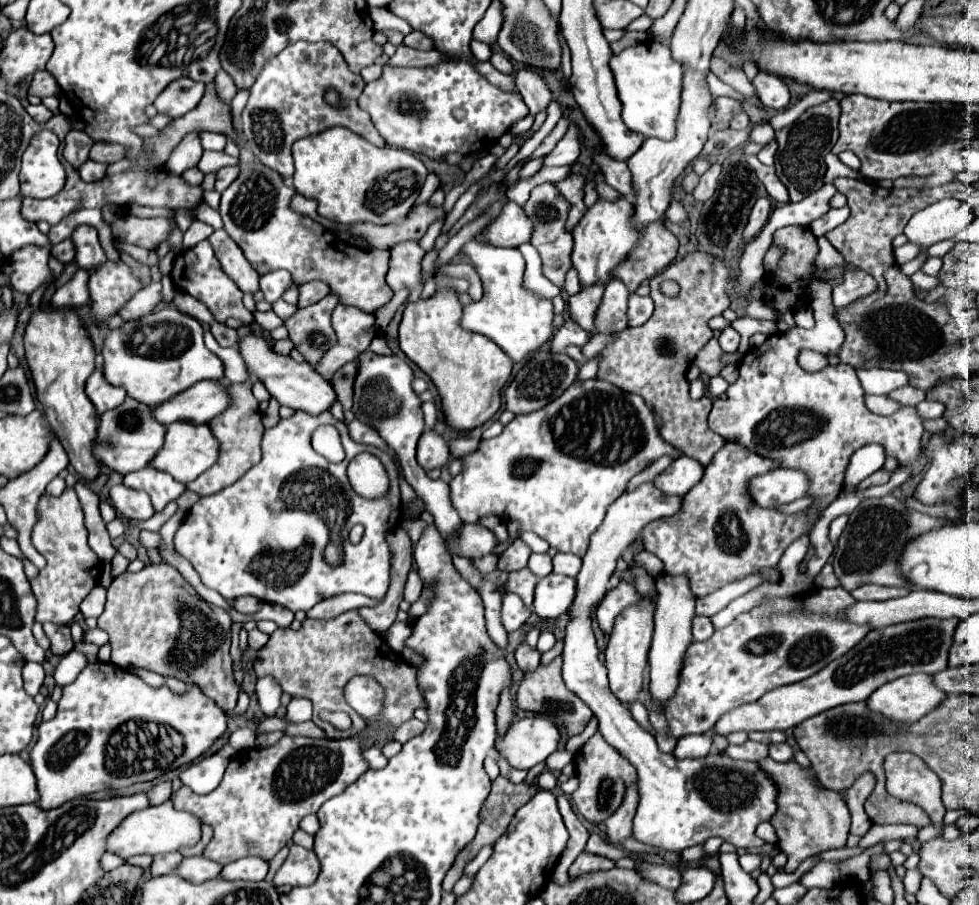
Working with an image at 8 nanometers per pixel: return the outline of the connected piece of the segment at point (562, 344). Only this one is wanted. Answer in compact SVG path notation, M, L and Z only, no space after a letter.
M567 319L555 333L553 343L551 343L551 351L563 351L567 345L579 345L583 347L585 343L589 343L591 335L587 331L583 331L575 321Z

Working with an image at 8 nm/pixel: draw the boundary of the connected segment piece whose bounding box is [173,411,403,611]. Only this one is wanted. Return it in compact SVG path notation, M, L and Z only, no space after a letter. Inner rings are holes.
M295 411L293 417L281 419L275 427L263 433L261 449L263 449L263 459L251 471L247 471L239 481L221 489L219 493L201 497L187 511L187 517L183 519L173 539L175 551L193 565L205 587L215 589L217 593L221 593L225 599L231 601L241 595L253 595L259 601L283 605L291 611L309 611L325 597L335 597L341 593L361 593L381 601L389 587L389 547L385 541L385 533L389 529L395 529L403 515L399 481L391 455L373 445L363 445L353 441L349 437L345 423L339 423L329 411L317 417L307 415L303 411ZM321 425L335 425L339 429L341 443L345 449L345 459L337 465L329 463L311 447L311 433ZM365 451L379 457L389 473L389 493L383 499L365 499L355 491L351 491L345 473L347 465L355 455ZM355 523L361 523L365 527L365 535L361 543L351 545L347 539L347 531ZM333 533L339 533L337 539L341 539L339 565L329 565L323 557L325 547L335 537Z

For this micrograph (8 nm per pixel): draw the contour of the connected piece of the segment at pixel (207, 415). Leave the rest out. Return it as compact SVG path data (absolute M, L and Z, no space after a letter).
M199 381L177 393L171 401L155 407L155 419L163 425L173 421L191 421L191 423L207 423L229 405L229 397L221 385L213 381Z

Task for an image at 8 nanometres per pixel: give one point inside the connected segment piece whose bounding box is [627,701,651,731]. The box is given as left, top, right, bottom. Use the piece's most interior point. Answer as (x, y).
(637, 710)

